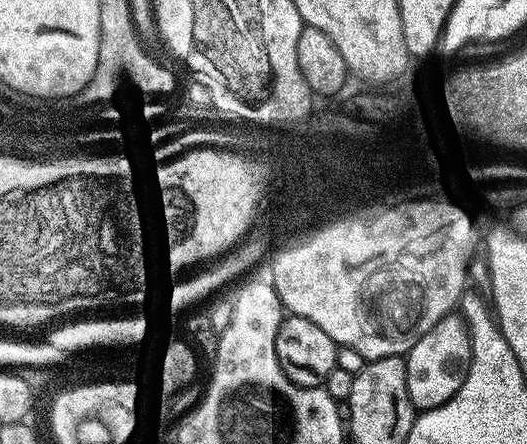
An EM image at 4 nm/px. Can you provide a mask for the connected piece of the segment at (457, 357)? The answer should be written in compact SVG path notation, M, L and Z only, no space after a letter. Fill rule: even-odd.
M457 312L449 314L422 336L405 356L407 362L406 382L410 400L417 410L441 407L461 387L462 364L473 355L471 333L465 318Z

